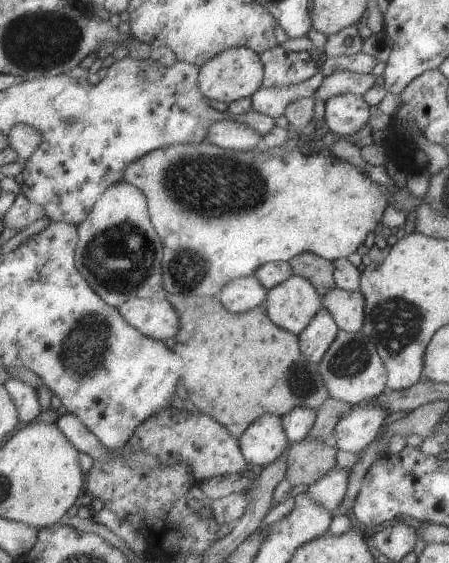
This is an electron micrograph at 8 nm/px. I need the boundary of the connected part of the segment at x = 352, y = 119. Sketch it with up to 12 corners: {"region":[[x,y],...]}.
{"region":[[364,96],[326,103],[330,136],[354,136],[375,123]]}

